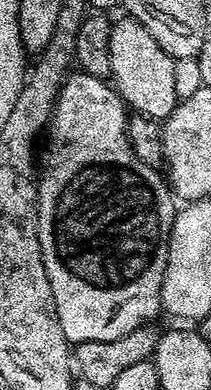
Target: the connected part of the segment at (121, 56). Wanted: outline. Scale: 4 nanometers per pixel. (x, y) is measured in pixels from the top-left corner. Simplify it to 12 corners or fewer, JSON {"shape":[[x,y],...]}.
{"shape":[[116,19],[111,78],[133,112],[176,108],[171,55],[137,19]]}

